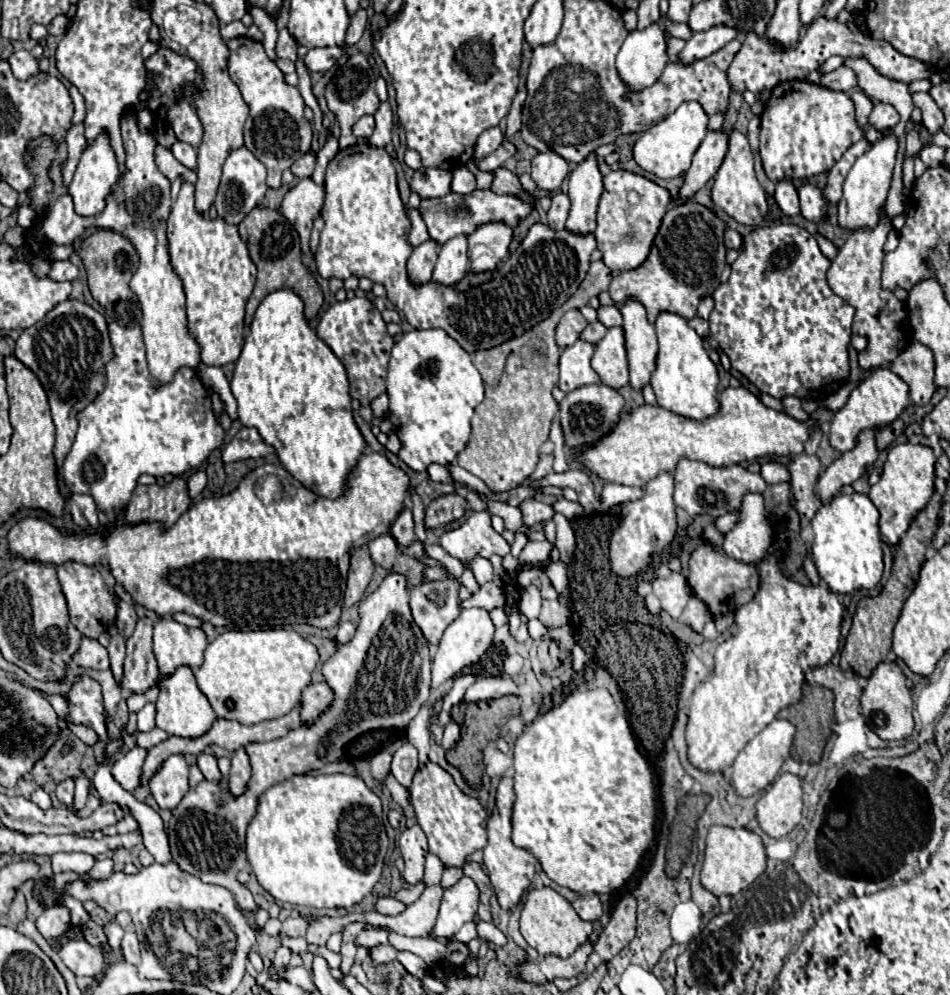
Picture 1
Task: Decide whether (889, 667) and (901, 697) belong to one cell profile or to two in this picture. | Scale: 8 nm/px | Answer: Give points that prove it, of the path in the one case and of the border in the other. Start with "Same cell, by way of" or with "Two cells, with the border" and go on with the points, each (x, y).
Same cell, by way of (892, 681)

